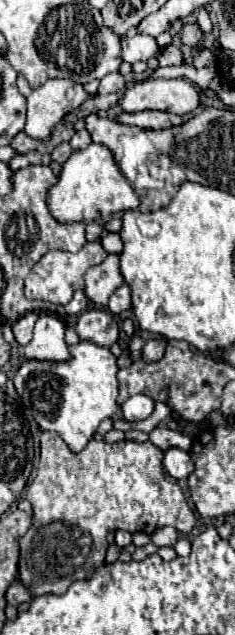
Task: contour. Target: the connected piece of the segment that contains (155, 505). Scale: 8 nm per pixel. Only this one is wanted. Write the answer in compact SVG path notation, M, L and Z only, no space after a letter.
M55 431L41 433L41 461L35 479L27 485L27 497L33 505L33 523L29 531L19 539L19 579L33 591L33 595L55 593L63 595L71 583L87 579L93 571L105 563L105 551L109 547L107 533L115 529L153 533L165 525L175 527L179 533L189 533L195 525L195 515L189 509L187 497L177 483L167 481L163 471L163 451L153 443L137 441L89 441L79 453L69 451L67 443Z

